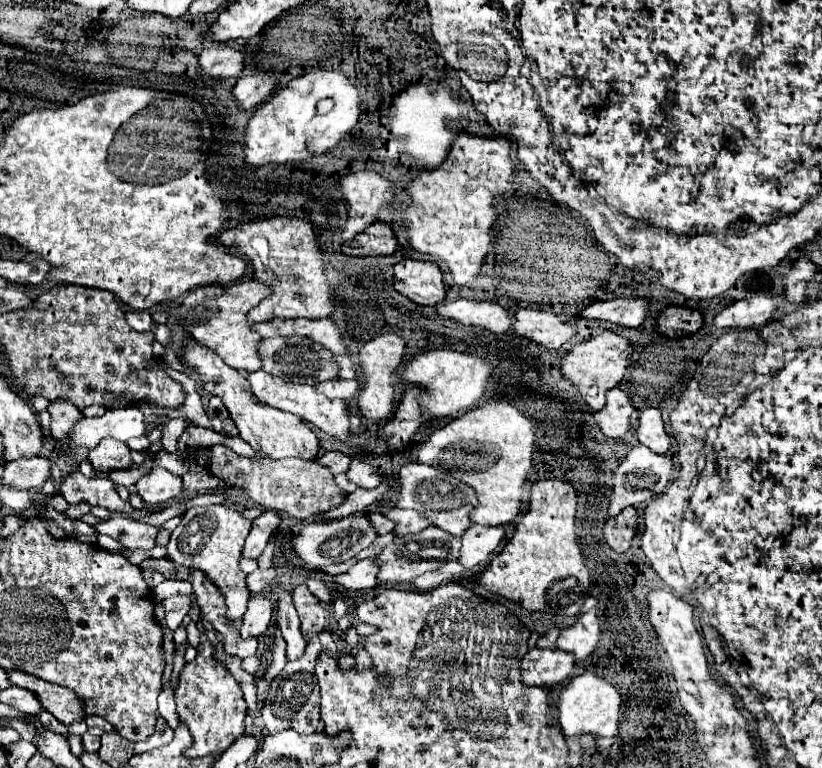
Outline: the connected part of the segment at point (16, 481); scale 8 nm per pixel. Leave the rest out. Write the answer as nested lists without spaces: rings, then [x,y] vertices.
[[[44,456],[18,458],[4,466],[2,484],[18,488],[18,490],[20,488],[26,488],[26,490],[40,488],[40,486],[44,486],[46,480],[50,480],[52,468],[54,468],[54,462]]]

